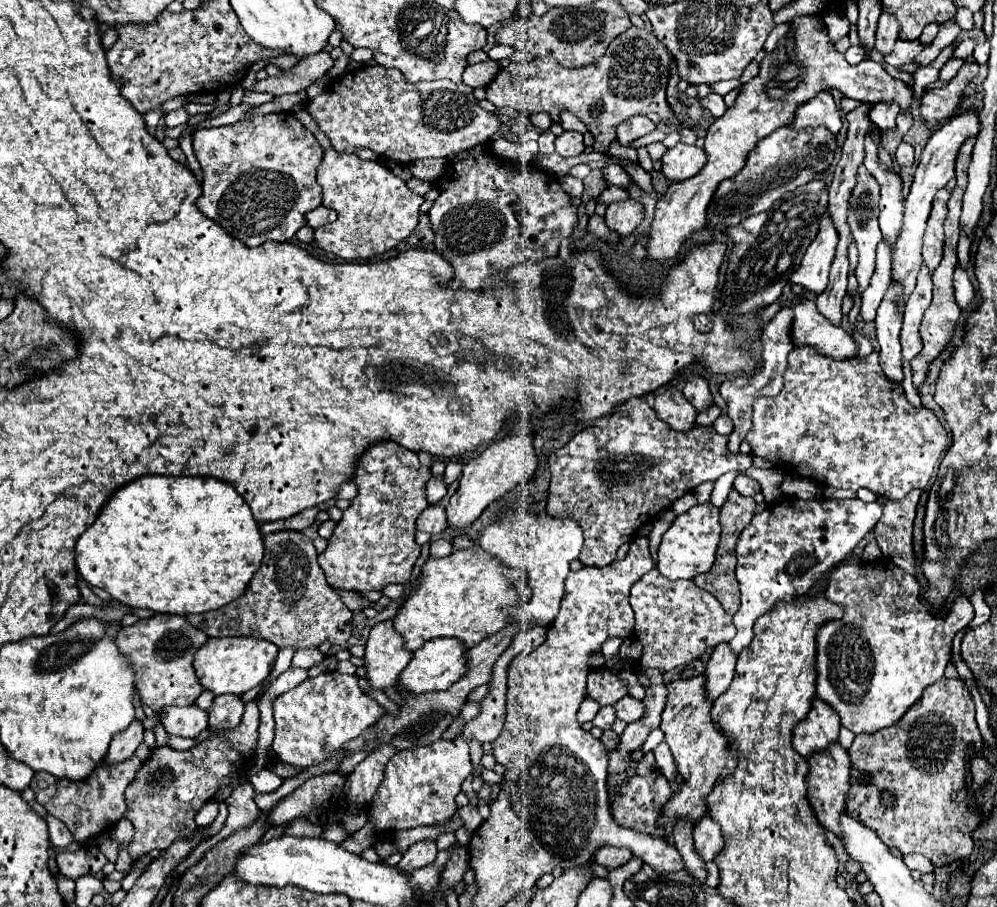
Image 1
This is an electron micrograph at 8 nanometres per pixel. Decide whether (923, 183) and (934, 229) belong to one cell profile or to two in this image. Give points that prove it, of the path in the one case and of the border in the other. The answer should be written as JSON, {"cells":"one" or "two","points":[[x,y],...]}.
{"cells":"two","points":[[923,265],[922,246],[924,241],[926,224],[937,191],[939,191],[940,188],[945,188]]}

